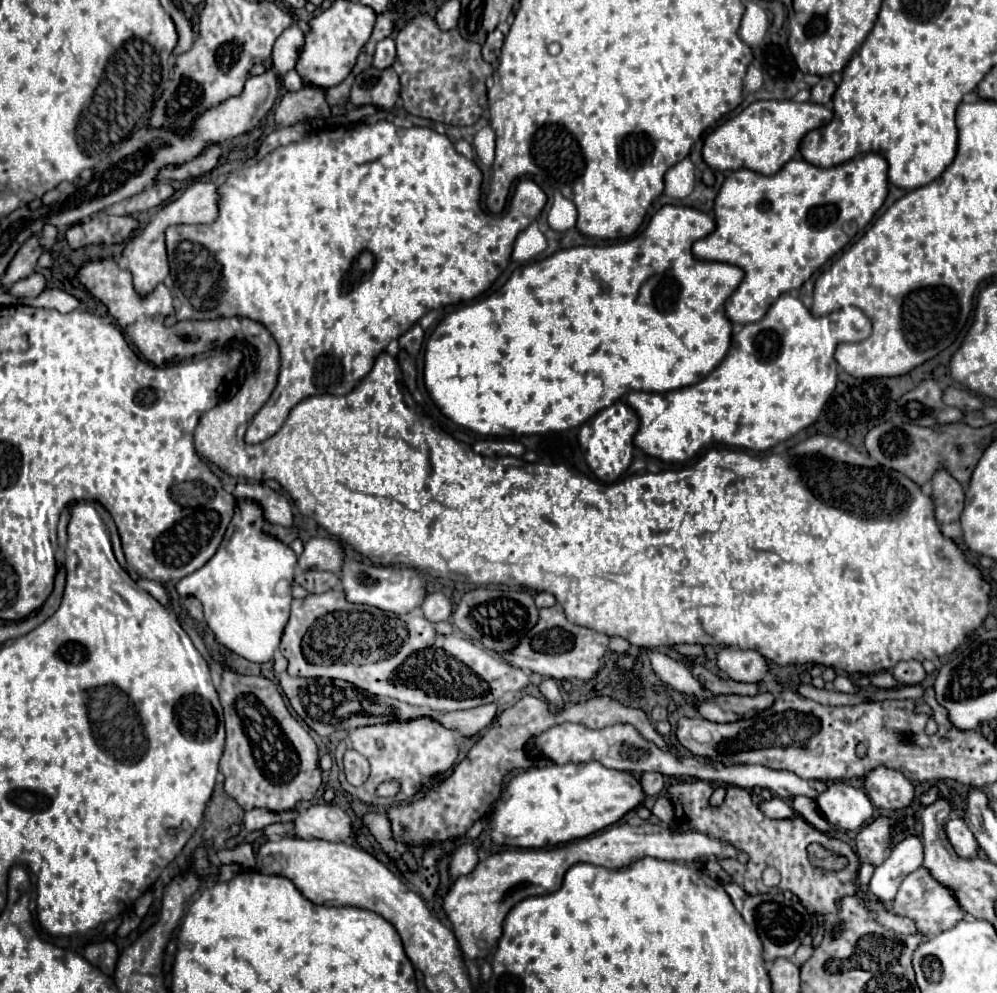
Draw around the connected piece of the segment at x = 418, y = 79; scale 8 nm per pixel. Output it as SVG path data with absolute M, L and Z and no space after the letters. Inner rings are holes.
M421 13L409 19L399 29L395 43L397 43L397 57L395 57L393 69L401 79L401 99L407 113L425 117L431 121L447 123L447 125L473 125L481 117L481 113L487 109L485 81L493 73L493 67L483 61L479 43L463 39L457 29L441 31L433 21L433 17L429 17L427 13Z

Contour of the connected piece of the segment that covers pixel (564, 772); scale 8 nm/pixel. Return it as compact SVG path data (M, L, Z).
M567 763L531 767L515 775L489 813L489 837L495 845L537 849L593 835L639 807L645 795L629 773L607 769L601 763Z

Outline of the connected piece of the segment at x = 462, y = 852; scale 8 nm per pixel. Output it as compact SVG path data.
M471 843L457 847L449 863L449 879L455 881L457 877L471 873L475 865L477 865L477 849Z

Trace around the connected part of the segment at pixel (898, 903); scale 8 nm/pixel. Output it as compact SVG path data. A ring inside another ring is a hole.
M925 867L913 871L911 875L907 875L903 879L903 883L899 885L899 891L895 895L891 911L895 915L913 919L917 931L925 937L933 937L933 935L937 935L937 931L945 931L965 917L965 911L961 911L961 907L957 907L957 899L953 899L953 895L949 895L949 891L945 891L945 887L941 887L929 875L929 871L925 871Z

